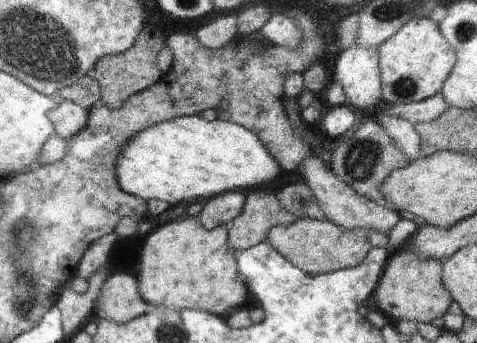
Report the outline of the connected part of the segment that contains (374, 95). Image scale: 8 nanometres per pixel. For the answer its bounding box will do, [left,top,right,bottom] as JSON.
[334,48,380,114]

